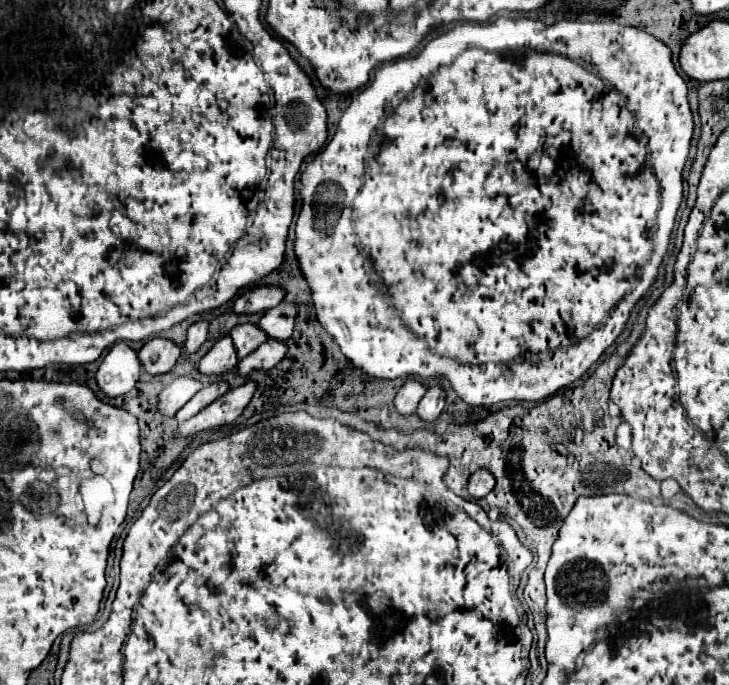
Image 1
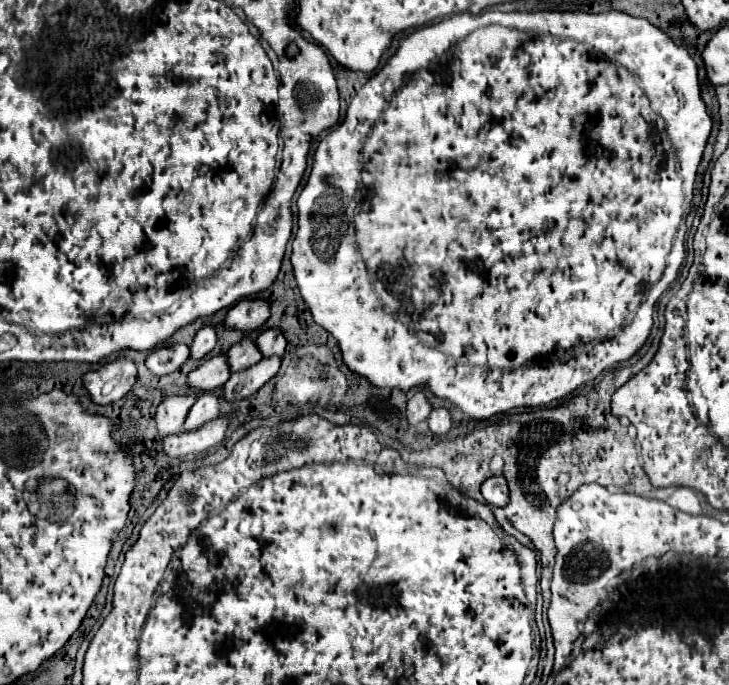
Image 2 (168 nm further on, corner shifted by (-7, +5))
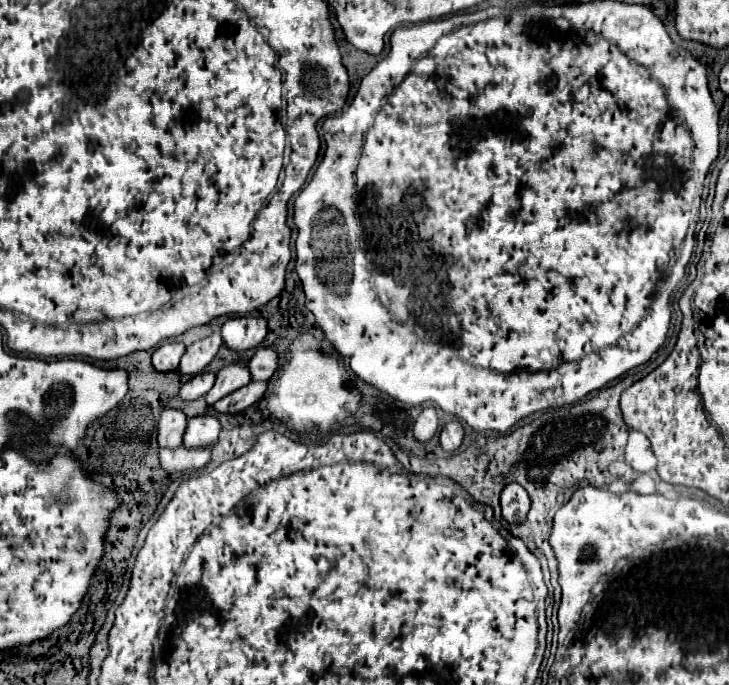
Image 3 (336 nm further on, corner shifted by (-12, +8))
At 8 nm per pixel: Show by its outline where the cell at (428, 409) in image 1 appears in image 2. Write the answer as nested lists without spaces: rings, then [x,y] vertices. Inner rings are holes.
[[[435,408],[429,416],[429,428],[435,436],[445,436],[451,430],[451,416],[447,408]]]

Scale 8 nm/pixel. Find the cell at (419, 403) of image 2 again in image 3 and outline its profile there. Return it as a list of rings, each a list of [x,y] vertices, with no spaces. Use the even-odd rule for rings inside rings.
[[[424,407],[418,413],[418,419],[414,423],[414,437],[418,441],[428,441],[438,431],[438,417],[434,407]]]

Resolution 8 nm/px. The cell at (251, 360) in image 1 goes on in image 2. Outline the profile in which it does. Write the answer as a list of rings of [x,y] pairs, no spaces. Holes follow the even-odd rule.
[[[269,358],[261,360],[257,366],[251,366],[251,370],[243,370],[243,374],[233,374],[223,386],[223,398],[227,402],[237,402],[253,396],[265,382],[269,382],[277,374],[279,364],[281,358]]]

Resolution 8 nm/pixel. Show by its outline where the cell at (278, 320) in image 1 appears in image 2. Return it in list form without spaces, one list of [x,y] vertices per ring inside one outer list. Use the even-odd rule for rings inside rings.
[[[277,328],[261,332],[259,338],[257,338],[257,348],[263,354],[263,358],[283,356],[285,354],[285,346],[287,346],[287,340],[283,338],[281,330],[277,330]]]

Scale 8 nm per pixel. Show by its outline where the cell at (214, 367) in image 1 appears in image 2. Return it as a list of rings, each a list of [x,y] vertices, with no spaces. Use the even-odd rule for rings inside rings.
[[[213,356],[205,360],[197,370],[189,372],[187,386],[201,392],[211,392],[215,388],[221,388],[229,380],[229,366],[225,356]]]

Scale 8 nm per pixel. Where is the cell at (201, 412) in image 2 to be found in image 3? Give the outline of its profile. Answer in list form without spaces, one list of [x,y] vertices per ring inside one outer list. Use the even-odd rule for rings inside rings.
[[[196,415],[188,421],[188,429],[184,435],[186,447],[200,447],[216,443],[220,433],[220,421],[214,415]]]

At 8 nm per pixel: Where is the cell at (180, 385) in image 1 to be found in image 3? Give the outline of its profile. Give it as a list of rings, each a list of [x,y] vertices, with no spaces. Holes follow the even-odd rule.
[[[164,409],[158,421],[158,445],[160,447],[178,447],[186,431],[188,417],[178,409]]]

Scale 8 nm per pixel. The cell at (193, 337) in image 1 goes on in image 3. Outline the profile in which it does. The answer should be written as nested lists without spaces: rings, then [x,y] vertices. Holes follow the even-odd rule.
[[[212,333],[210,337],[204,337],[196,343],[192,343],[182,361],[180,361],[180,371],[186,375],[198,375],[204,371],[204,367],[214,359],[214,355],[218,353],[218,347],[222,345],[222,337],[220,333]]]

